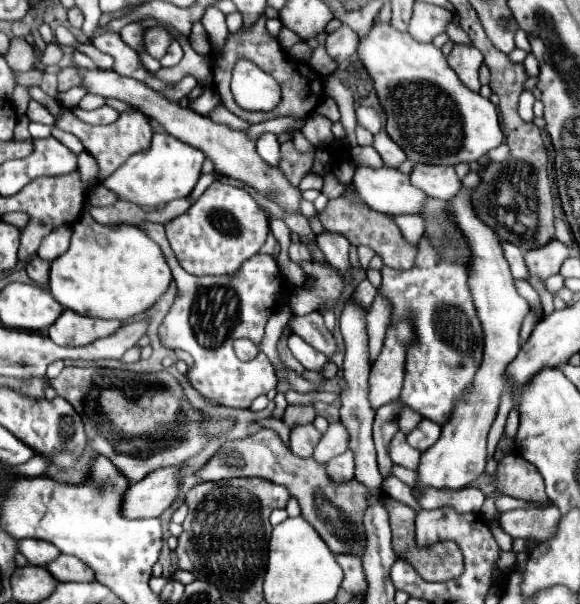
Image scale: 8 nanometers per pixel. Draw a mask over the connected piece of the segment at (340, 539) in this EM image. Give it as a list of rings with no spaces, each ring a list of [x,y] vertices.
[[[260,429],[258,433],[238,439],[226,441],[222,449],[218,449],[210,461],[198,471],[202,481],[218,481],[232,477],[264,477],[272,483],[284,485],[298,499],[302,507],[302,517],[316,529],[316,533],[324,539],[332,553],[352,553],[362,555],[364,547],[364,509],[368,501],[368,489],[358,481],[348,481],[344,489],[332,489],[328,485],[328,477],[324,477],[326,465],[316,465],[312,459],[296,457],[276,435],[272,429]]]

